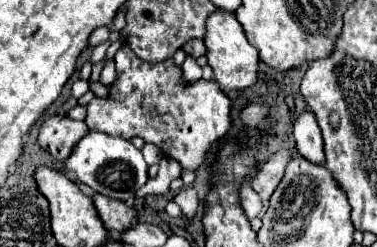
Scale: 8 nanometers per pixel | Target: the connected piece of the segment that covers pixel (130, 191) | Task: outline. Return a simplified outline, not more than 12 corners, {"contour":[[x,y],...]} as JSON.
{"contour":[[88,131],[64,169],[134,203],[148,165],[130,141]]}

